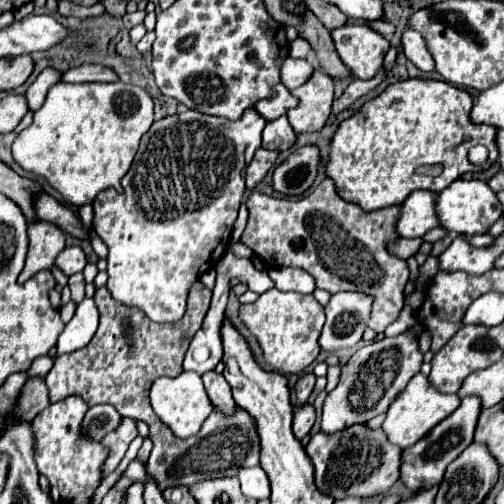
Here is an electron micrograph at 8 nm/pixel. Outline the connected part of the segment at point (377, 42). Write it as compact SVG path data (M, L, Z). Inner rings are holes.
M344 25L331 32L344 65L360 79L372 79L382 63L390 43L368 25Z

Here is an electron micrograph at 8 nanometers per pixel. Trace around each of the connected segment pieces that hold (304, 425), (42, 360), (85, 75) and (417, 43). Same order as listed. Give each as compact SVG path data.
M310 403L294 407L294 435L296 435L296 439L302 439L306 433L310 433L314 419L316 419L316 413Z
M42 355L42 357L34 359L32 367L28 369L28 375L30 375L30 377L34 377L34 375L46 375L46 373L52 369L52 365L54 365L54 357Z
M80 65L80 67L66 71L62 75L62 81L68 81L68 83L88 83L88 81L110 83L110 81L118 81L118 75L114 69L110 69L106 65Z
M406 27L402 33L402 49L404 55L420 69L420 71L432 71L434 63L432 63L432 55L428 53L428 47L422 39L422 35L418 31L414 31L412 27Z

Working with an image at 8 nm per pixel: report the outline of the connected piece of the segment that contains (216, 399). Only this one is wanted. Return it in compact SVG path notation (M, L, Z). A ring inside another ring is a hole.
M212 369L212 371L208 371L208 375L202 375L202 379L204 379L206 393L208 393L208 397L212 399L212 405L214 405L214 407L220 407L224 413L232 413L236 403L234 403L234 399L232 399L230 385L228 385L228 381L224 379L224 375Z

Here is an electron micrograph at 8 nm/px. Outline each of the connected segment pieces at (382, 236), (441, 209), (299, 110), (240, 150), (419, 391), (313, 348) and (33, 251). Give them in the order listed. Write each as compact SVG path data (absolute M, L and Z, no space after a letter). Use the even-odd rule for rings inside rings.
M330 177L304 199L288 201L254 191L246 205L250 217L242 241L266 261L268 267L300 267L316 279L316 287L332 295L340 291L364 291L374 295L376 303L368 327L376 333L384 333L384 329L398 319L404 307L404 285L410 279L410 269L404 259L390 253L388 245L400 239L396 221L402 205L364 211L360 205L344 201ZM316 223L330 223L330 243L326 247L316 243Z
M458 179L448 189L444 189L438 195L438 215L440 225L448 231L456 231L458 235L476 235L476 233L488 233L488 229L502 217L502 207L498 201L498 195L488 187L488 183L478 179Z
M318 71L312 73L312 77L298 89L292 91L300 99L298 107L288 111L290 125L296 133L310 133L320 131L330 115L332 101L334 101L334 81L330 75L324 75Z
M254 109L244 111L244 115L240 119L236 119L236 121L230 121L226 117L204 115L200 111L186 111L186 113L176 113L176 115L170 115L170 117L164 117L164 119L152 123L152 127L144 133L144 137L140 141L140 147L136 151L136 157L134 157L134 163L132 163L130 171L122 179L124 191L118 193L114 187L106 189L92 203L92 207L94 207L94 223L92 223L92 227L98 233L98 237L106 243L106 247L110 249L110 253L108 253L108 285L106 287L108 287L110 295L116 301L120 301L126 307L142 309L156 323L172 323L172 321L182 319L182 315L186 313L188 291L192 289L192 285L200 279L202 273L214 269L216 263L226 255L224 251L228 251L228 245L230 245L230 239L232 239L232 227L234 227L234 221L238 217L240 201L242 201L244 191L246 191L244 169L252 161L256 149L260 149L264 125L266 125L266 119L262 119L262 115L258 115Z
M418 373L410 379L404 395L398 395L396 401L392 403L392 407L388 409L386 419L382 423L382 429L392 445L406 449L406 447L412 447L414 443L418 443L432 427L436 427L448 415L452 415L458 409L458 405L460 405L460 399L456 399L456 395L438 393L436 389L432 389L428 379L422 373Z
M270 289L262 293L254 303L240 305L238 311L242 323L258 339L258 345L264 351L264 361L272 365L282 375L302 373L322 351L318 339L324 327L324 307L314 299L314 295L302 293L282 293Z
M34 221L28 225L28 257L26 265L18 277L18 283L28 281L42 269L50 269L58 257L58 253L66 245L66 235L60 227L48 221Z

